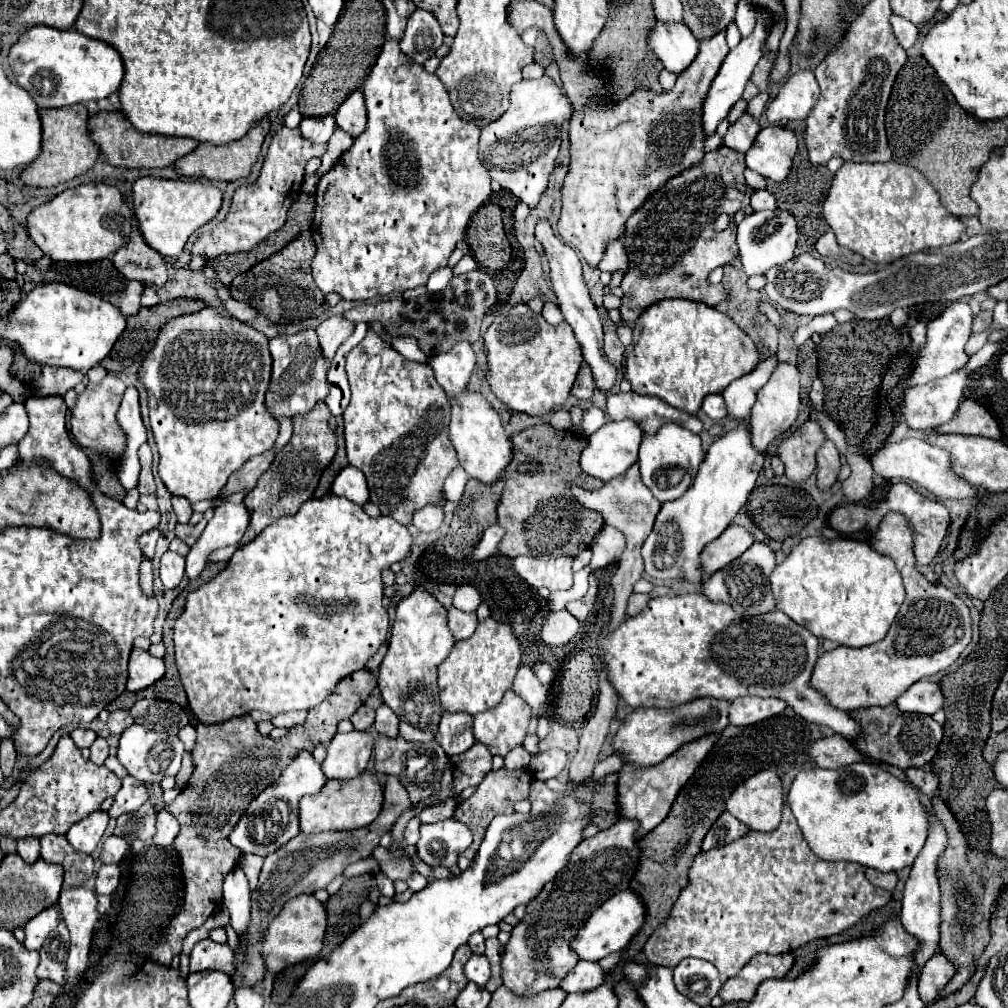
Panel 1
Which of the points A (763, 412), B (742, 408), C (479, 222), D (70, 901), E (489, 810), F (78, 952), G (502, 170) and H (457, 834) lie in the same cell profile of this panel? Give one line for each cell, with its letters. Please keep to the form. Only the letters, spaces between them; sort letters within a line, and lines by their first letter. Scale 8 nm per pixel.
A
B
C
D F
E
G
H

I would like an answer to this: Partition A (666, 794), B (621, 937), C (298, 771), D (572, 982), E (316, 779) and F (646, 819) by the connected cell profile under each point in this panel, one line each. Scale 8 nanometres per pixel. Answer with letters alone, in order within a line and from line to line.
A F
B
C E
D

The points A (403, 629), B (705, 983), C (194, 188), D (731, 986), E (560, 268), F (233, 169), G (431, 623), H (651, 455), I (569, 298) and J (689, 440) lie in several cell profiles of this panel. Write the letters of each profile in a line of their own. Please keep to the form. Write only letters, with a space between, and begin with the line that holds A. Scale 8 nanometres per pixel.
A G
B
C
D
E I
F
H J

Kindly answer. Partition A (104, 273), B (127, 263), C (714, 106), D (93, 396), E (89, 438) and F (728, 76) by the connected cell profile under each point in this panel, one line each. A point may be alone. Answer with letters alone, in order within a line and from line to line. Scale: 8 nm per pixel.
A
B
C F
D E

